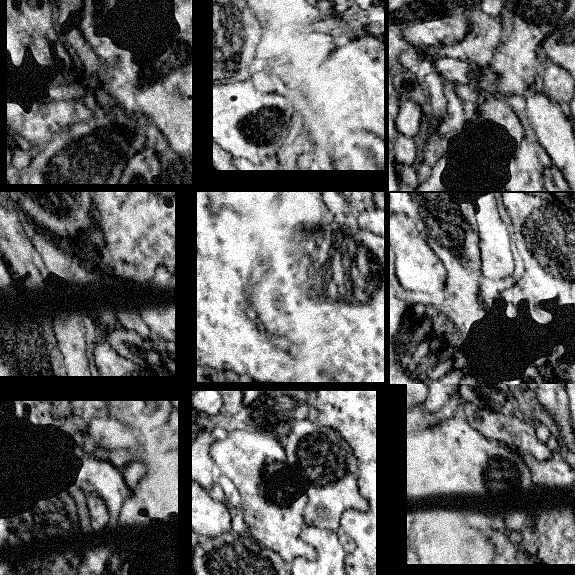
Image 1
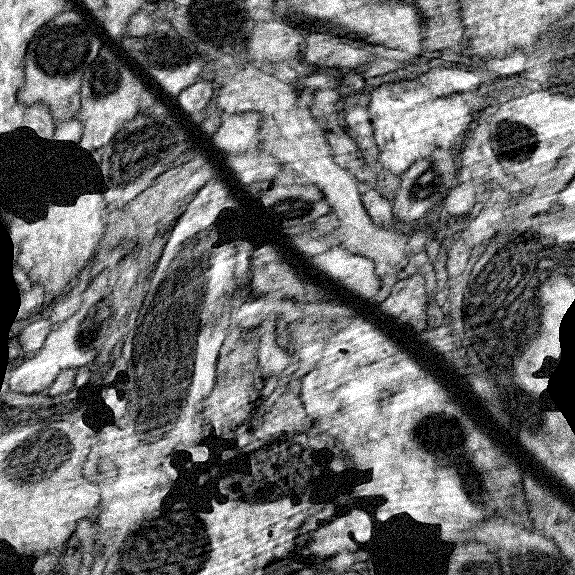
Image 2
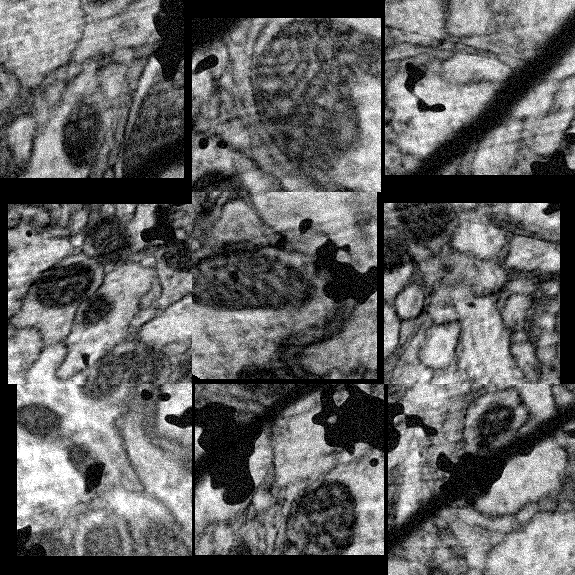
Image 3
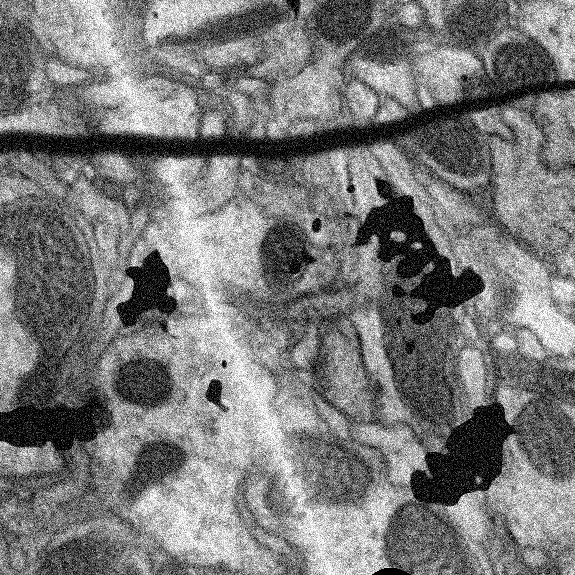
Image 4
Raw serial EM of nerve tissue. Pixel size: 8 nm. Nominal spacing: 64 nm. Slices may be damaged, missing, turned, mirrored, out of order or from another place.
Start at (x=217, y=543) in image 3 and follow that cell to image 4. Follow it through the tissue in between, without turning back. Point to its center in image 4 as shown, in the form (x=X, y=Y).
(x=535, y=559)

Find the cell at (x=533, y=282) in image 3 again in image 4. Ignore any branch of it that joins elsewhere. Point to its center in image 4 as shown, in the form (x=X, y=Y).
(x=254, y=89)

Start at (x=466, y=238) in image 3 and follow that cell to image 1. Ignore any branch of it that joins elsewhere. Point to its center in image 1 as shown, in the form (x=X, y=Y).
(x=477, y=49)

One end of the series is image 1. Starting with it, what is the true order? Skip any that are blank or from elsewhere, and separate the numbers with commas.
1, 4, 2, 3

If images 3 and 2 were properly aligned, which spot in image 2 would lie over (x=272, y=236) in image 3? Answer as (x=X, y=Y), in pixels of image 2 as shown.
(x=309, y=422)

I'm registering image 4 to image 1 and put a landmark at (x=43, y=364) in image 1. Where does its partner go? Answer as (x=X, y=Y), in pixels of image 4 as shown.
(x=443, y=405)

